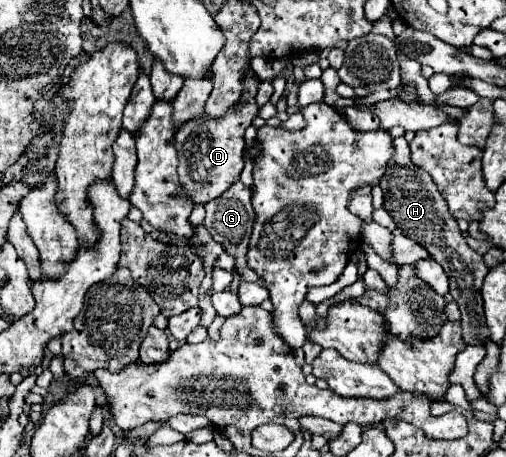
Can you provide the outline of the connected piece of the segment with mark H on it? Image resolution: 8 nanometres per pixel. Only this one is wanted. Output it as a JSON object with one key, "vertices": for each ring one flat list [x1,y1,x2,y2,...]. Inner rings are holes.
{"vertices":[[404,136,394,138,394,160,390,160,382,180,380,188,384,190,384,208,392,216,398,232,408,236,410,240,418,242,422,248,428,250,428,254,444,268,444,272,450,278,450,294,458,302,460,308,460,322,462,322,462,338,466,344,484,344,484,340,490,336,484,320,484,308,482,308,482,280,488,272,488,266,482,262,482,256,476,254,464,240,456,220,450,216,446,208,446,200,438,192,436,184,432,182,430,174,416,168,410,160,410,148]]}

